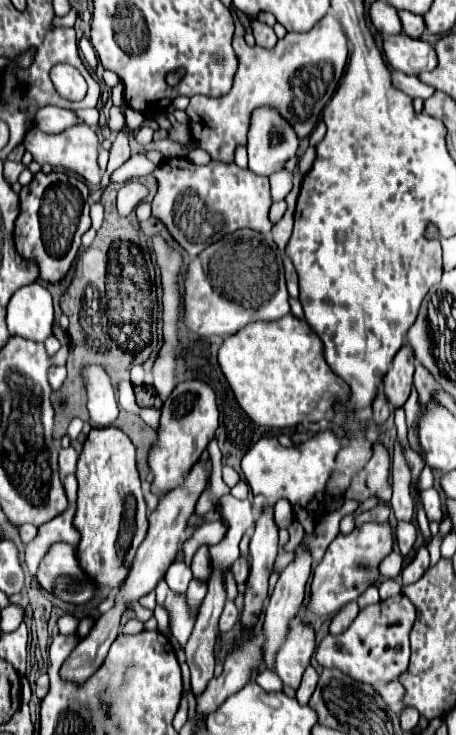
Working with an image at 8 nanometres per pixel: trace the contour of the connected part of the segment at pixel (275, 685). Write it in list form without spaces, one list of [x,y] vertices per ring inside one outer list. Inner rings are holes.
[[[257,675],[255,679],[265,691],[283,691],[283,683],[277,675]]]

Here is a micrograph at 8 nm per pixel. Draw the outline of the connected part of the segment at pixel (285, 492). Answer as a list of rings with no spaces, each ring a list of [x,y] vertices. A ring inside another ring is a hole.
[[[321,431],[313,435],[299,449],[283,447],[277,437],[263,437],[247,451],[241,461],[241,469],[253,495],[263,495],[269,505],[275,505],[279,499],[285,497],[291,503],[301,503],[305,507],[317,491],[325,491],[325,483],[331,477],[333,461],[339,449],[341,441],[331,431]]]

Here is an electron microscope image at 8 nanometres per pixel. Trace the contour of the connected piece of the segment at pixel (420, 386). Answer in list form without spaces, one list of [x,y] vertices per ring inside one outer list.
[[[417,365],[417,367],[415,367],[415,387],[417,387],[417,391],[419,391],[423,403],[427,403],[429,399],[433,399],[431,393],[433,393],[435,389],[439,389],[439,387],[435,385],[435,379],[429,375],[429,371],[427,371],[423,365]]]

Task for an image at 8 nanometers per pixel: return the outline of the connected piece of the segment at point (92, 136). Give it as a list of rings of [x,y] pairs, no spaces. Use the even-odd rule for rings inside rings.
[[[77,125],[77,127],[69,127],[57,135],[49,135],[49,133],[41,133],[41,131],[31,131],[25,135],[23,141],[25,149],[33,155],[33,159],[39,165],[49,163],[51,167],[63,167],[67,171],[73,171],[77,175],[81,175],[85,181],[99,185],[101,183],[101,173],[99,173],[99,165],[97,165],[97,153],[99,153],[99,139],[97,133],[93,129],[89,129],[87,125]]]

